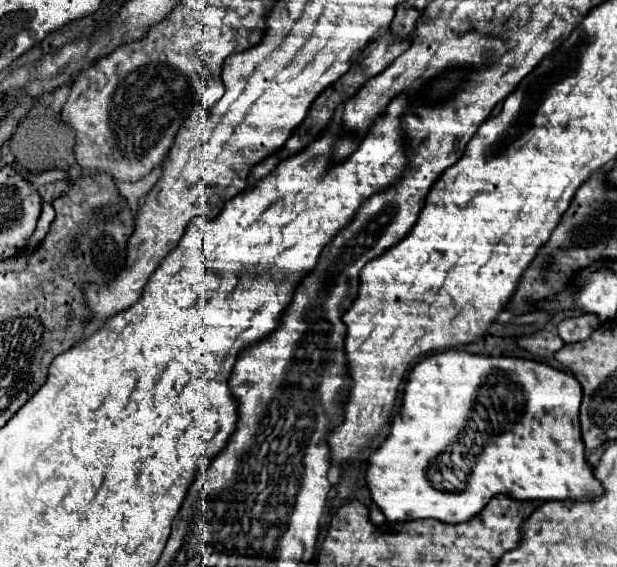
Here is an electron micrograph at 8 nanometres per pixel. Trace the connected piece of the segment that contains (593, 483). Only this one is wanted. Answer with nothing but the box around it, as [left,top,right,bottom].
[365,350,601,524]

